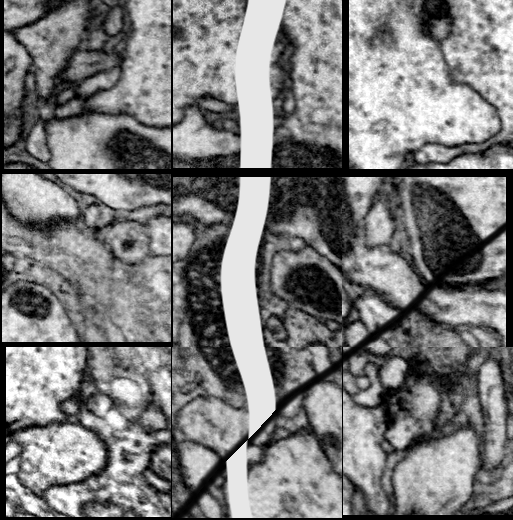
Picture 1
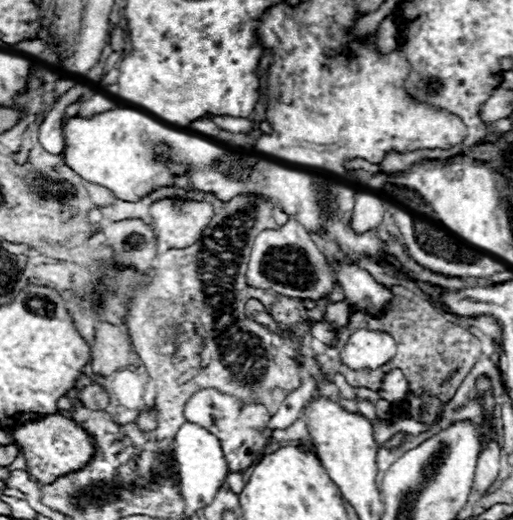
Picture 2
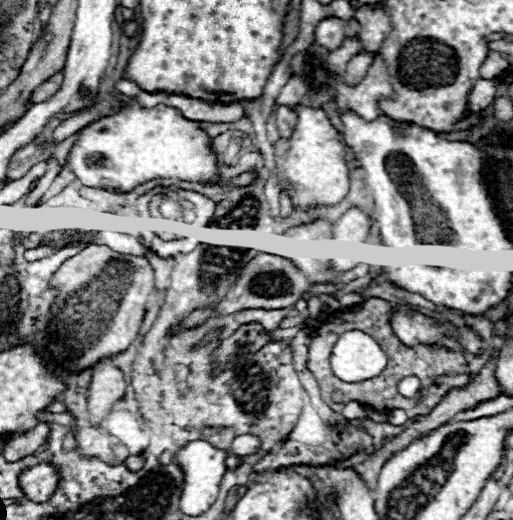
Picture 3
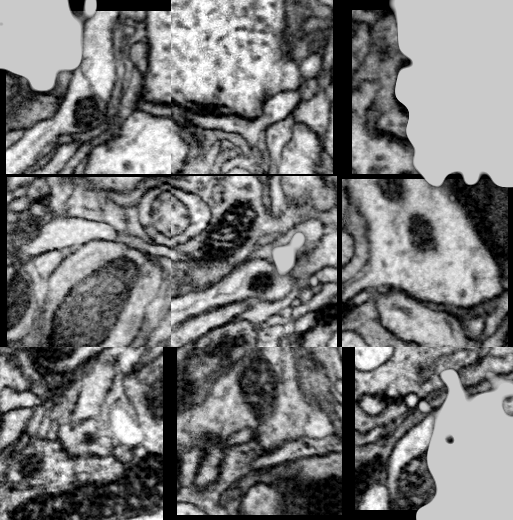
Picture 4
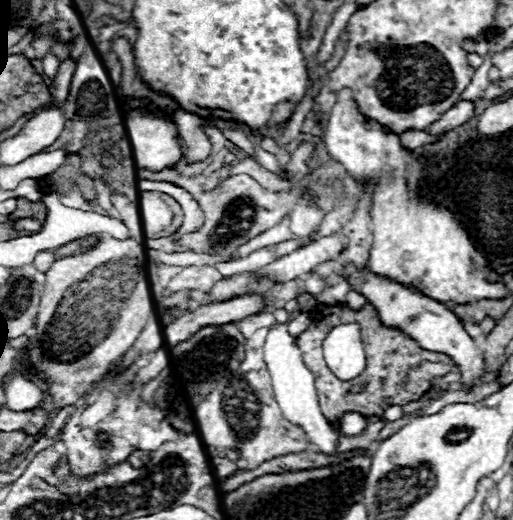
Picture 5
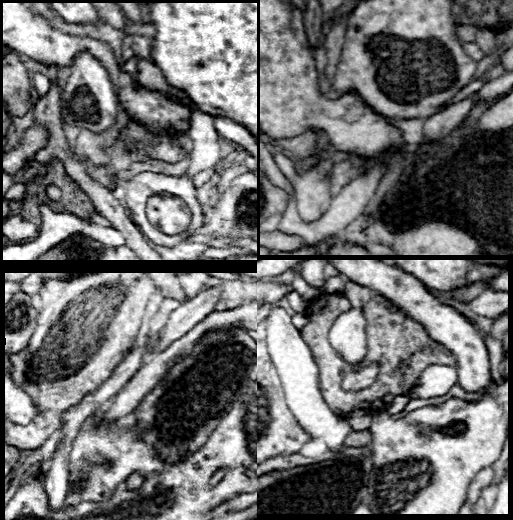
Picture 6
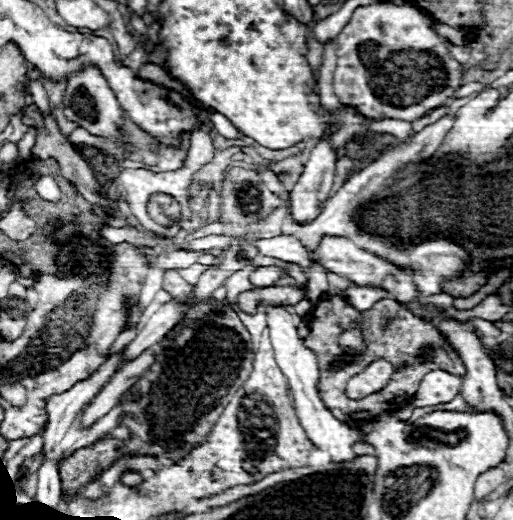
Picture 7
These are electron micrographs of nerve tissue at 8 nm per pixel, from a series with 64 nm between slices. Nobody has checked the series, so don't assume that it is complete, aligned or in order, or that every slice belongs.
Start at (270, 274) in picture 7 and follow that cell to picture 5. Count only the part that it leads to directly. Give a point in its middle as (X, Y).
(299, 264)

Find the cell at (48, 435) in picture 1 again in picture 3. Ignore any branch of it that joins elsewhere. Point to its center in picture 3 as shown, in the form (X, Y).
(40, 483)

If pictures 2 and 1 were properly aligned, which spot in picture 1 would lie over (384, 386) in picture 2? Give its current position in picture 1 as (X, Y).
(389, 380)

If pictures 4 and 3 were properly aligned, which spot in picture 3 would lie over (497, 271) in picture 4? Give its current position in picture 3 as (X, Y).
(502, 276)

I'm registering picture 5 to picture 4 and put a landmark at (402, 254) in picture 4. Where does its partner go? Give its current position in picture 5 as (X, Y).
(402, 251)

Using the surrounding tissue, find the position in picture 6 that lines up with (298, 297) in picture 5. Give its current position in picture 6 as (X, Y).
(301, 288)

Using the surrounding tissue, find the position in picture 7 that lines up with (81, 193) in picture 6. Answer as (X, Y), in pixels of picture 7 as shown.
(79, 190)

